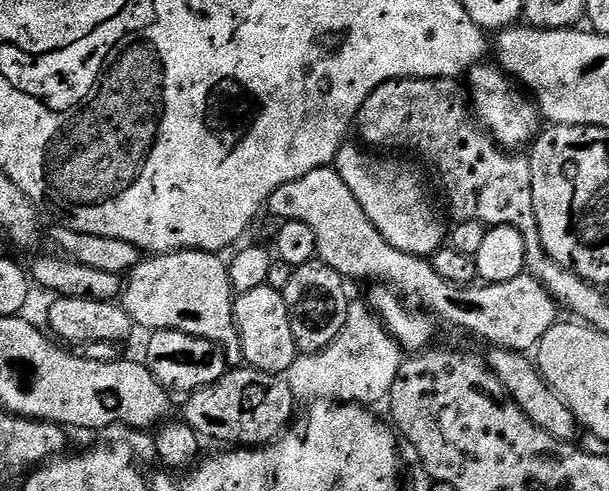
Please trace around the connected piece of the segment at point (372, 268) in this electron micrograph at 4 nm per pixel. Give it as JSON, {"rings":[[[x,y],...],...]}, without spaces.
{"rings":[[[332,166],[320,167],[307,173],[307,177],[299,177],[299,181],[279,185],[279,189],[271,193],[267,211],[277,221],[303,221],[303,225],[309,226],[315,233],[317,258],[331,265],[331,269],[345,276],[346,280],[373,279],[369,281],[388,285],[432,315],[434,320],[441,322],[442,319],[461,331],[470,331],[493,343],[489,345],[494,348],[532,352],[547,329],[558,322],[556,301],[531,273],[515,277],[515,281],[460,287],[451,281],[443,281],[428,258],[395,249],[395,245],[391,245],[383,233],[375,229],[371,217],[363,213],[363,205],[355,201],[355,193],[347,189],[343,177],[339,177]]]}

